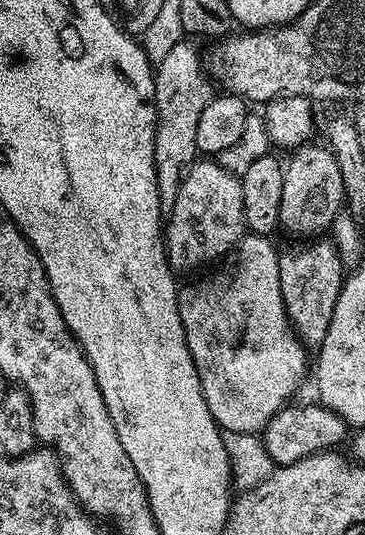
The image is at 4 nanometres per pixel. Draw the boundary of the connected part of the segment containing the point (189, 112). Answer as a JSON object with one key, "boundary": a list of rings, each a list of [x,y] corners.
{"boundary":[[[183,40],[169,50],[168,56],[157,64],[154,71],[154,103],[156,104],[156,136],[154,159],[156,160],[156,184],[163,204],[176,200],[180,184],[187,168],[199,157],[196,148],[196,123],[200,112],[216,96],[216,86],[204,69],[204,58],[190,40]]]}

